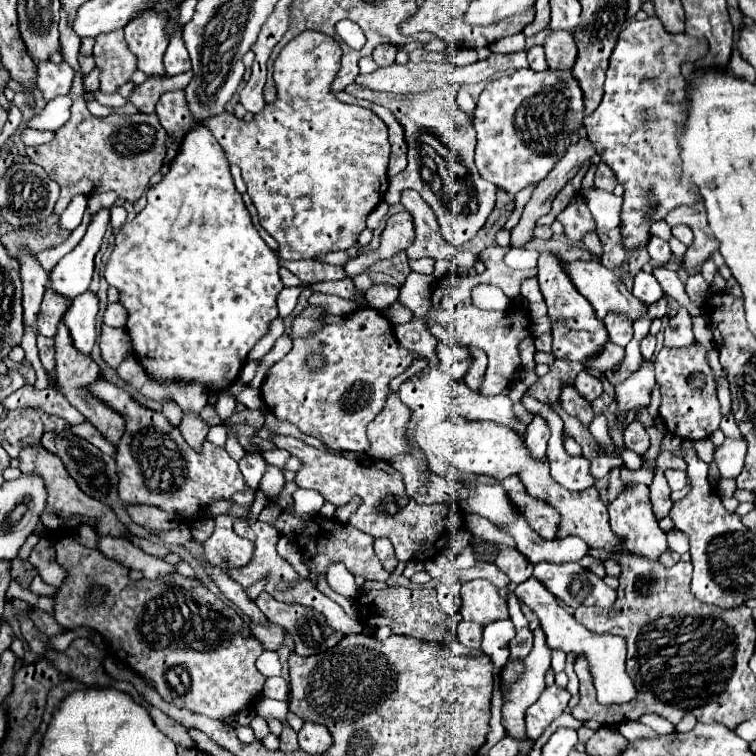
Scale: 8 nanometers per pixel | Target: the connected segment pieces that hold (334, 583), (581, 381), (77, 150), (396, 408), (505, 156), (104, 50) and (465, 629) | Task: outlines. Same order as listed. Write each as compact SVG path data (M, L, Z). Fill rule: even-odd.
M340 563L328 565L326 579L328 579L330 587L334 591L338 591L340 595L346 595L346 597L354 597L356 595L354 577L352 577L352 573L348 573L348 569L344 569L344 565L340 565Z
M580 371L576 381L574 381L574 387L578 389L578 393L582 397L586 397L588 401L594 401L598 395L602 395L602 381L594 375L590 375L588 371Z
M60 9L60 43L64 61L76 69L76 79L72 79L72 117L66 125L56 131L56 137L50 143L38 147L26 147L26 153L32 163L40 165L52 181L56 181L62 189L60 199L54 207L54 213L62 213L70 199L78 193L94 195L102 191L116 191L118 197L126 201L136 201L154 173L160 171L164 163L166 151L166 131L160 125L154 113L134 113L134 115L118 115L112 113L108 117L94 117L84 103L82 97L82 77L78 65L78 49L80 37L68 25L68 13Z
M390 391L382 413L368 425L370 449L368 455L374 459L392 459L398 453L406 453L408 443L404 439L410 409L402 403L400 395Z
M516 71L512 75L488 81L486 89L480 93L476 103L476 167L484 179L490 183L518 193L530 183L540 183L556 165L556 161L566 153L570 137L580 133L584 119L584 93L572 75L572 71Z
M122 29L98 35L92 57L100 69L100 91L106 95L114 95L136 71L136 55L128 49Z
M460 621L458 623L458 641L462 645L466 645L468 649L480 649L480 641L482 641L482 625L476 625L472 621Z

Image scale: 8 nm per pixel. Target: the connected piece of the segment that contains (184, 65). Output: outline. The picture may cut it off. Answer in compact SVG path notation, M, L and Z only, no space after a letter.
M182 25L174 27L176 33L170 37L170 45L164 53L164 75L166 77L178 75L178 73L184 73L190 69L190 57L188 57L186 45L184 45L184 41L180 41L180 29L182 29Z

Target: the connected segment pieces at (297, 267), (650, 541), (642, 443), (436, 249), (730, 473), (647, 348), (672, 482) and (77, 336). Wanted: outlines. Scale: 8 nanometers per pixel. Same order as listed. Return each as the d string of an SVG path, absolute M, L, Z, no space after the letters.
M284 261L284 267L290 269L302 283L320 283L320 281L332 281L332 279L344 279L344 269L336 265L328 265L322 261Z
M638 483L638 485L632 485L632 487L622 487L620 495L608 505L608 511L610 511L612 531L626 539L626 549L630 553L658 559L658 555L668 547L666 545L666 533L658 527L658 521L656 521L656 517L652 513L646 485Z
M638 419L632 421L632 425L624 423L624 447L636 451L638 455L642 455L642 453L648 451L648 447L650 447L648 433L646 433L644 425Z
M406 189L402 193L402 205L412 213L414 217L414 231L416 239L406 249L408 261L432 257L432 259L444 259L446 255L456 255L456 249L440 235L436 217L428 203L416 193L414 189Z
M726 439L722 443L722 447L718 447L716 453L714 453L714 459L718 463L720 475L724 479L740 475L742 465L744 465L744 457L746 457L746 441L744 439L740 439L740 441Z
M646 335L640 343L640 351L644 359L652 359L654 357L654 345L656 345L656 337L654 335Z
M667 469L664 471L664 475L672 491L674 491L674 489L682 489L682 487L686 485L686 473L684 473L684 471Z
M84 291L80 297L72 299L72 307L64 315L64 323L72 335L72 341L76 349L82 353L90 353L96 343L98 309L100 309L98 295L92 291Z

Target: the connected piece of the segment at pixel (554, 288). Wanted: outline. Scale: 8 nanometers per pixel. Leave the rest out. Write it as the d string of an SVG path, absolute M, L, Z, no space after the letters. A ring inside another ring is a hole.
M542 251L538 257L538 281L540 281L540 291L544 295L544 301L548 305L548 317L552 321L552 353L558 359L570 359L570 361L580 361L584 363L592 353L600 351L600 345L608 341L608 333L604 329L604 323L596 319L596 313L592 305L574 289L572 279L566 275L564 261L550 251Z

